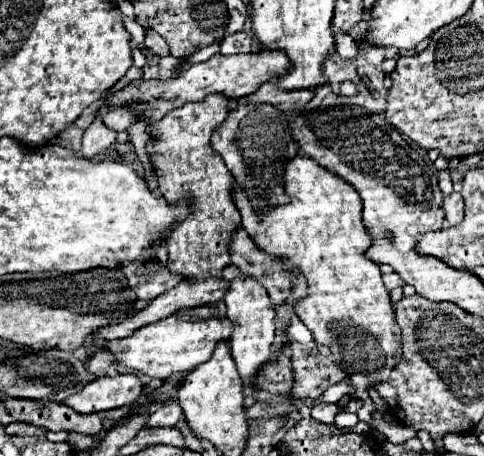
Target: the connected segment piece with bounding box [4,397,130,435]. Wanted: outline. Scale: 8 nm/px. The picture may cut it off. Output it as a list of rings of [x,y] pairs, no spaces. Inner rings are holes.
[[[6,397],[4,399],[4,407],[10,413],[10,417],[14,421],[22,421],[22,423],[30,423],[36,427],[44,427],[48,431],[76,431],[76,433],[84,433],[84,435],[102,435],[102,431],[108,431],[110,427],[114,427],[114,423],[118,423],[120,419],[124,419],[130,411],[130,407],[120,407],[120,409],[110,409],[110,411],[100,411],[96,415],[78,415],[76,411],[70,411],[70,407],[66,407],[64,403],[54,403],[54,401],[34,401],[34,399],[14,399],[14,397]]]

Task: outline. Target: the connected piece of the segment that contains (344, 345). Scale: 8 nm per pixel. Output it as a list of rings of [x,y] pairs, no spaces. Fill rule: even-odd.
[[[296,157],[290,161],[290,167],[286,167],[284,183],[286,193],[290,195],[290,203],[268,211],[262,221],[256,217],[250,201],[246,199],[246,195],[242,195],[242,191],[238,191],[236,185],[234,201],[238,211],[242,213],[242,225],[262,251],[288,257],[290,263],[294,263],[304,273],[308,281],[308,295],[302,303],[298,303],[298,317],[312,331],[318,345],[328,347],[334,357],[342,359],[340,367],[342,371],[346,371],[348,381],[354,385],[356,397],[368,401],[368,389],[374,385],[374,381],[386,381],[400,359],[400,327],[394,317],[390,295],[382,281],[380,265],[366,257],[370,235],[362,223],[360,195],[344,179],[322,169],[308,157]]]

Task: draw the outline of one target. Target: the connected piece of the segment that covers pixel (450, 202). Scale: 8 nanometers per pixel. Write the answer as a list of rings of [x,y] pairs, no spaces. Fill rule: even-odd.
[[[450,193],[444,197],[444,205],[442,205],[444,213],[446,213],[446,221],[452,223],[460,223],[462,221],[462,211],[464,211],[464,201],[460,193]]]

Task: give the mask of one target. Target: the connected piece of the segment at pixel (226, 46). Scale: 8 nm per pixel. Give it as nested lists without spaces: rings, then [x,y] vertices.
[[[232,33],[232,35],[226,35],[220,43],[220,53],[222,55],[236,55],[236,53],[248,53],[250,51],[250,35],[248,33]]]

